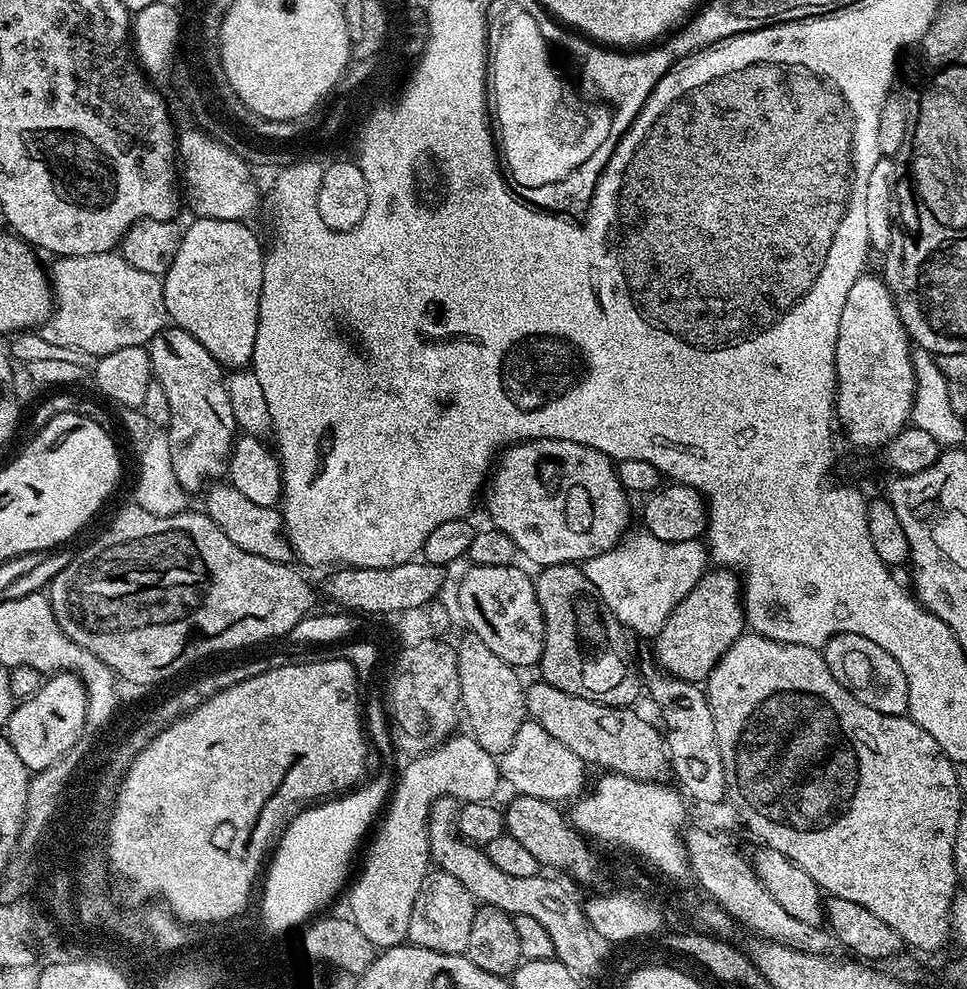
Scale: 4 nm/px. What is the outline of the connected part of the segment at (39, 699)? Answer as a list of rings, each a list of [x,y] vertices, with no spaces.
[[[57,672],[49,675],[48,680],[29,700],[24,700],[13,707],[6,735],[14,754],[22,758],[29,773],[40,772],[57,761],[59,757],[85,731],[88,718],[88,695],[84,683],[75,672]]]

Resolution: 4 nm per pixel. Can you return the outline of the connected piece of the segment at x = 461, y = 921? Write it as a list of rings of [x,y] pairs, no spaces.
[[[439,870],[429,871],[428,877],[422,882],[422,890],[418,890],[418,898],[414,898],[414,910],[410,910],[410,926],[408,927],[407,943],[417,944],[426,950],[438,950],[442,954],[455,956],[467,953],[470,946],[470,925],[474,922],[474,914],[478,901],[451,874]]]

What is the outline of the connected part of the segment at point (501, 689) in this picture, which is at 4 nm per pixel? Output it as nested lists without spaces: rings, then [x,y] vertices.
[[[465,634],[455,645],[456,669],[460,682],[460,706],[463,719],[468,719],[467,731],[473,740],[492,756],[499,758],[514,743],[522,722],[528,716],[526,684],[519,680],[517,669],[502,662],[482,638]]]

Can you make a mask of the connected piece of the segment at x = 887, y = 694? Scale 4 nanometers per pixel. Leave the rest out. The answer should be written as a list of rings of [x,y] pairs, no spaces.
[[[839,632],[827,641],[822,651],[824,661],[834,678],[841,682],[842,686],[846,686],[864,706],[891,716],[905,715],[909,711],[909,683],[906,682],[906,676],[898,662],[895,662],[882,646],[860,634]]]

